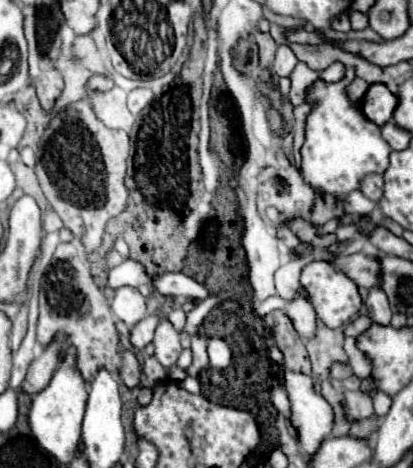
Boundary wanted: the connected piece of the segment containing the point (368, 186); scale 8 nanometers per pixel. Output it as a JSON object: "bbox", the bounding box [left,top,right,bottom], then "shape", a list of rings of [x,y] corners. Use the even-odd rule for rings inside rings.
{"bbox":[360,174,382,202],"shape":[[[366,174],[360,182],[360,192],[366,198],[378,202],[382,198],[382,176],[380,174]]]}

